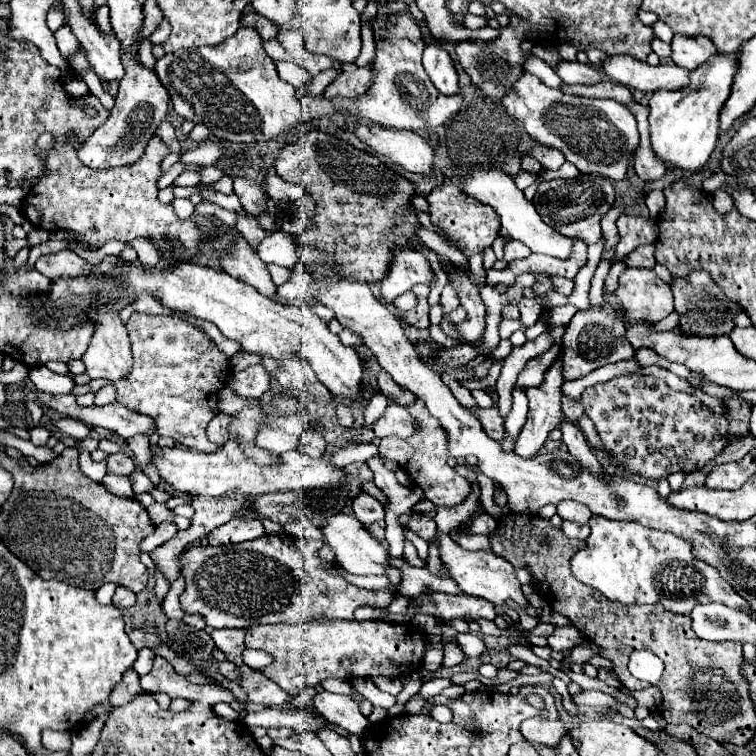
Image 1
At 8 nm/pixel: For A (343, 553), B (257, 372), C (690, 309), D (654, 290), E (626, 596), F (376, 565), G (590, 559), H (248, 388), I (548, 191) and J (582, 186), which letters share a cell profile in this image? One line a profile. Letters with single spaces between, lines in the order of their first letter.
A F
B H
C
D
E G
I J

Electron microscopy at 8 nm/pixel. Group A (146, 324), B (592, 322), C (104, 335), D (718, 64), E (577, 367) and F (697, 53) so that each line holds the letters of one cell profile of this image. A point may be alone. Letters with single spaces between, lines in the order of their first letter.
A
B E
C
D
F

